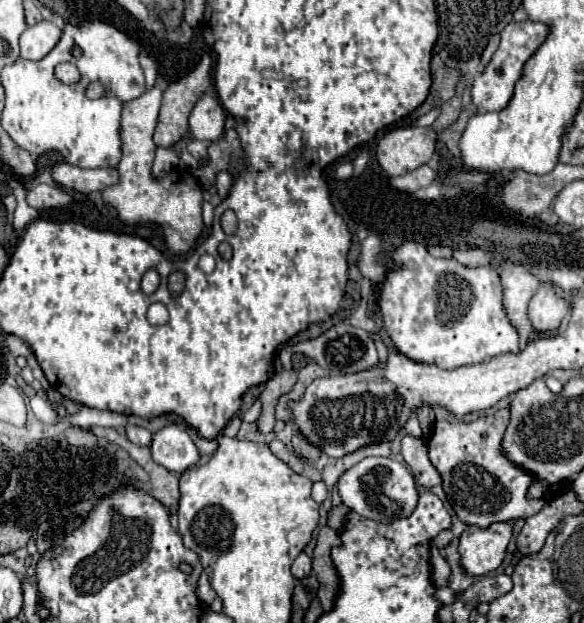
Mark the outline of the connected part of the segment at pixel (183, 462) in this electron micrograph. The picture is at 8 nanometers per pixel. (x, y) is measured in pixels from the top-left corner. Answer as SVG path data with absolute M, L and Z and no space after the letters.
M166 425L158 433L154 433L150 451L152 459L172 473L184 473L200 459L198 447L194 445L186 429L178 425Z

